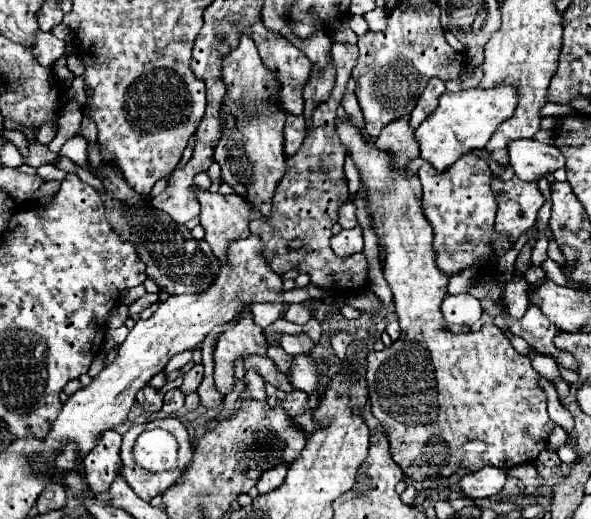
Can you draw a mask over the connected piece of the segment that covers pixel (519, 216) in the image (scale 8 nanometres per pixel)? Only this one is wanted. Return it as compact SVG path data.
M494 176L492 188L500 196L495 228L498 232L506 232L510 242L516 242L522 232L534 226L536 214L544 204L544 196L536 182L524 182L516 176L512 180L500 180Z

